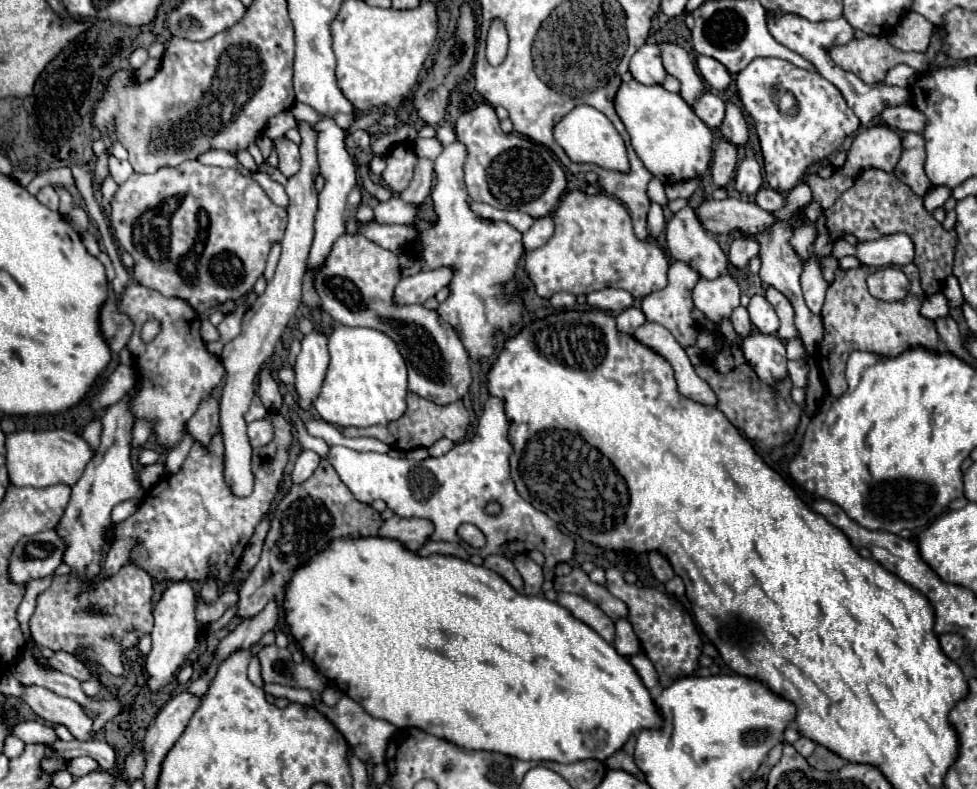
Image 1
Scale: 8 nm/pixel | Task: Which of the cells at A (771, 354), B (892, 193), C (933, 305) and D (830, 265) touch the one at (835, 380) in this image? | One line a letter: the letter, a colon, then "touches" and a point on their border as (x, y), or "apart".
A: apart
B: touches (921, 285)
C: touches (923, 315)
D: touches (834, 276)

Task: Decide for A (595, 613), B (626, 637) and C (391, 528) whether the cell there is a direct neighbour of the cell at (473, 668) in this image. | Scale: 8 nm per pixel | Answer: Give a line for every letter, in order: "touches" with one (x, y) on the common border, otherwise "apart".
A: touches (584, 623)
B: touches (619, 653)
C: touches (398, 541)

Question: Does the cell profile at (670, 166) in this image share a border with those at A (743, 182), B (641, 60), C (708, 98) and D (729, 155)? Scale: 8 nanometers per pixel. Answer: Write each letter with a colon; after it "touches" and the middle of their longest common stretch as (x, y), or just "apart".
A: apart
B: touches (646, 84)
C: touches (700, 119)
D: touches (711, 153)

